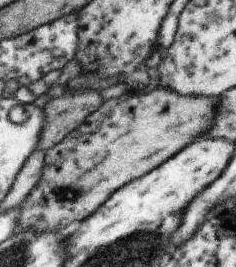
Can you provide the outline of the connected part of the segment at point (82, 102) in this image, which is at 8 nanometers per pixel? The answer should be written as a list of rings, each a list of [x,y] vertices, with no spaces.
[[[79,90],[73,96],[65,95],[57,100],[51,98],[42,109],[46,114],[45,128],[40,134],[38,150],[47,152],[77,130],[90,114],[102,104],[99,91]]]

